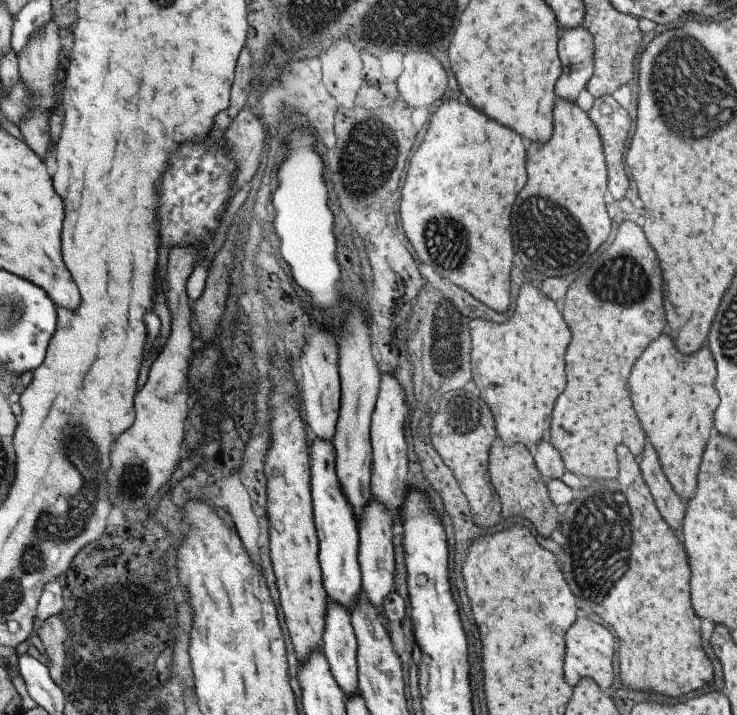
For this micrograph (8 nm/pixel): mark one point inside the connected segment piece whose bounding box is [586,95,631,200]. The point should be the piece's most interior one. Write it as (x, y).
(612, 122)

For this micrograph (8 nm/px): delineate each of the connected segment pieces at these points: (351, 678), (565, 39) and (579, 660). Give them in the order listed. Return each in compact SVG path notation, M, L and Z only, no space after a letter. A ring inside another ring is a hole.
M328 600L325 625L322 635L320 650L328 665L328 670L333 681L337 684L340 692L347 698L357 692L357 664L356 664L356 639L350 624L350 612Z
M582 25L563 30L557 40L557 54L561 60L561 76L555 84L555 94L575 103L577 94L586 88L587 79L592 76L593 38Z
M577 618L571 628L565 632L565 660L563 660L562 672L565 682L571 688L575 687L579 680L587 677L593 680L602 692L607 690L613 682L613 636L611 632L602 626L597 620L591 618Z

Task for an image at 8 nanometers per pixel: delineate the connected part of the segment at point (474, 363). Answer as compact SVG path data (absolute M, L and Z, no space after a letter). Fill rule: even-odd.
M521 284L516 296L515 308L511 318L503 324L487 322L487 320L470 320L470 371L471 378L478 390L478 397L487 404L494 420L495 432L505 446L523 444L530 451L542 441L543 432L549 430L551 422L551 406L555 398L565 388L565 372L563 372L563 352L569 344L569 327L555 307L541 290L531 284Z

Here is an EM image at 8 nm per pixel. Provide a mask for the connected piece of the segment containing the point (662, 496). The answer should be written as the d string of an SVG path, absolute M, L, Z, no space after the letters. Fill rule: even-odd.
M645 440L645 448L641 452L641 462L638 467L663 520L667 520L667 524L675 528L675 531L681 528L685 503L673 492L673 488L665 478L649 440Z

